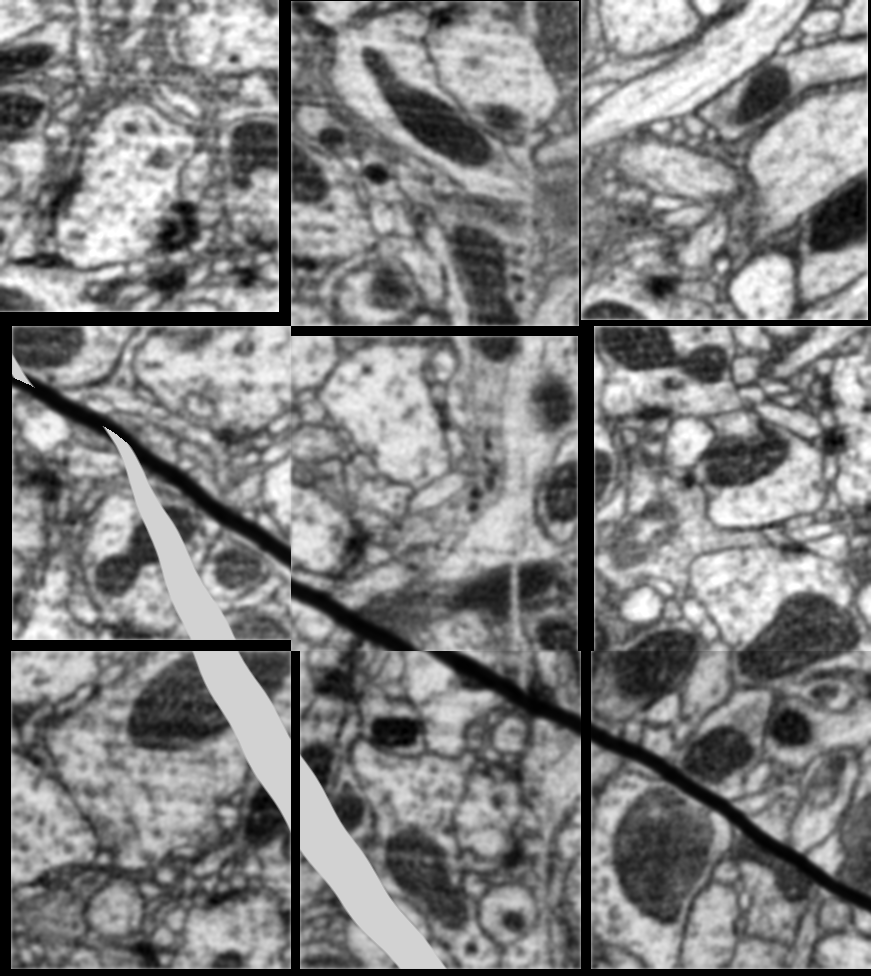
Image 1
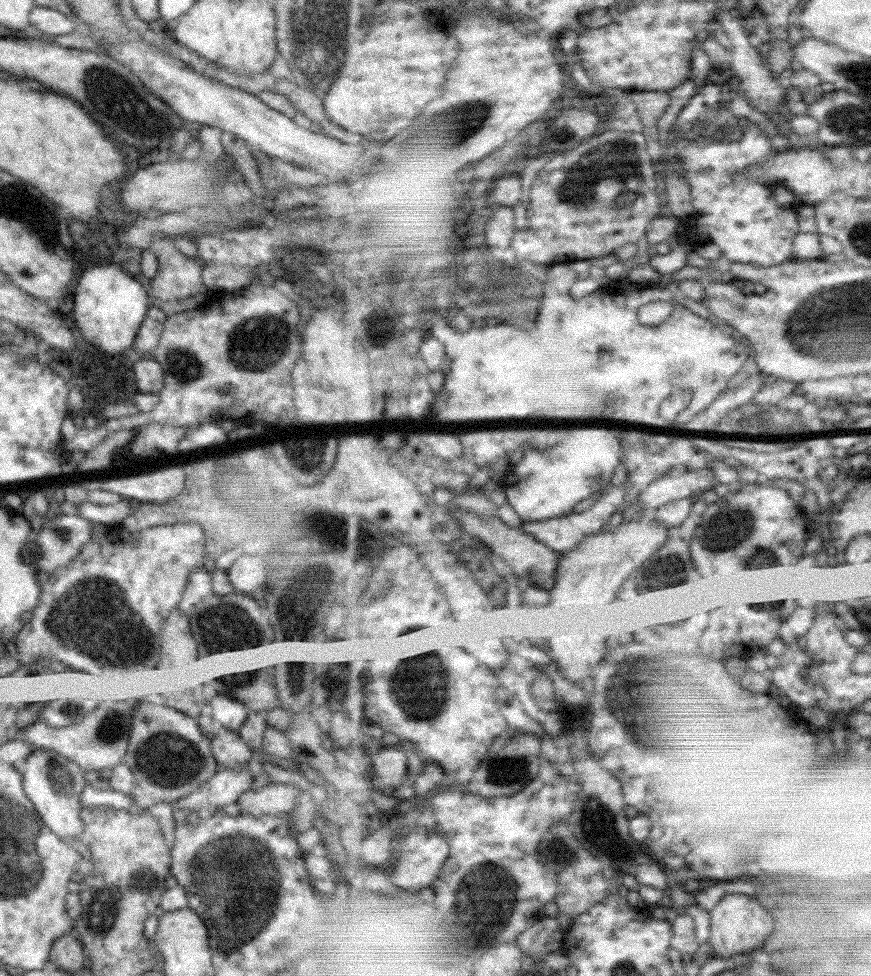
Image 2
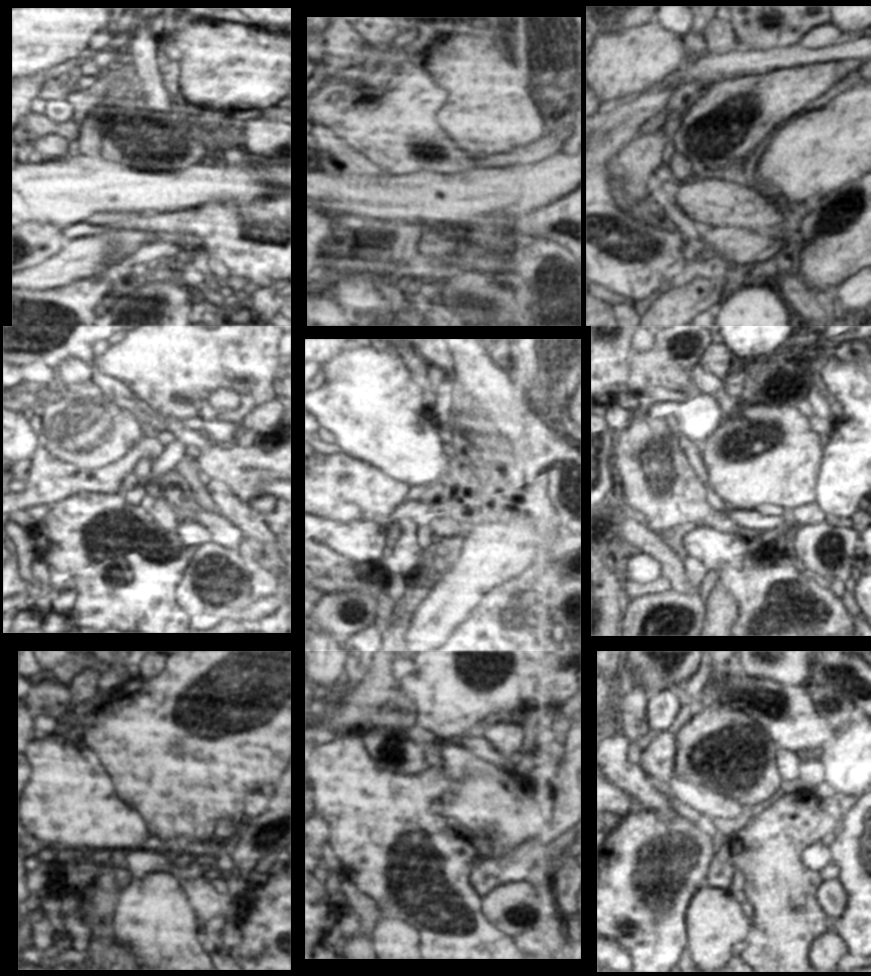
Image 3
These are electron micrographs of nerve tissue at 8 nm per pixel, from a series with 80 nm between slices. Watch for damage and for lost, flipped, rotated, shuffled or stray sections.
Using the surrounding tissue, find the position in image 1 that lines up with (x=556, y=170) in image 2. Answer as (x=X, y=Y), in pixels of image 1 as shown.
(x=329, y=168)

